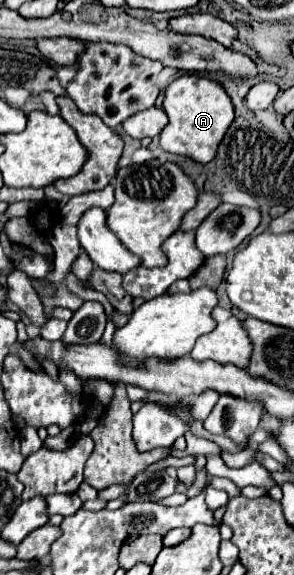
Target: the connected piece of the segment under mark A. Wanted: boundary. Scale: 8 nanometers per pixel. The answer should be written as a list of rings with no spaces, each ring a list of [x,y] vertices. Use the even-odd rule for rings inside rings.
[[[195,74],[179,76],[165,90],[163,110],[169,116],[169,124],[161,132],[161,148],[171,154],[187,156],[195,162],[207,164],[215,158],[229,124],[233,122],[233,104],[227,92],[213,80]]]

